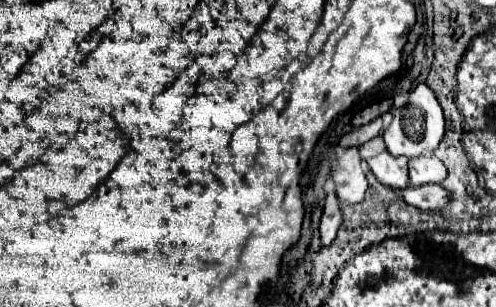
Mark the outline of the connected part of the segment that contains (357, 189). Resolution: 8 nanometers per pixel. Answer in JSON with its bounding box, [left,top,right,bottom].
[332,146,368,204]

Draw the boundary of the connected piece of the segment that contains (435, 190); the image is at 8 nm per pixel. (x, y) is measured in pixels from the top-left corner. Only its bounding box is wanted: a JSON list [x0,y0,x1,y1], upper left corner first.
[398,184,452,210]

